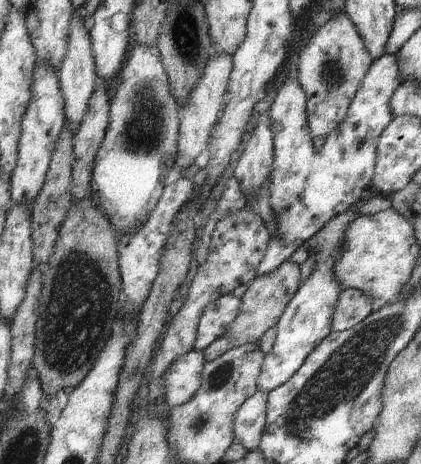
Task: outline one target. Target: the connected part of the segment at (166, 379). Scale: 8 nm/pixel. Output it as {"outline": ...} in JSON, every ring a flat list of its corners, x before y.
{"outline":[[196,349,183,354,171,364,163,376,163,388,166,391,166,402,171,408,183,406,195,397,202,386,202,375,206,366,206,358]]}

